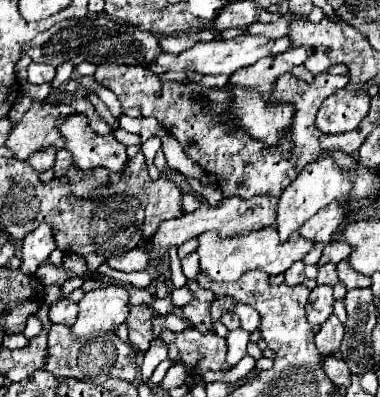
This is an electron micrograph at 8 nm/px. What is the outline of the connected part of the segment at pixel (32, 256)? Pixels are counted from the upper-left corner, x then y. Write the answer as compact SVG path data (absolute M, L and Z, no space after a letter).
M40 224L34 232L30 232L22 240L22 266L20 272L32 276L36 268L50 256L50 252L56 248L52 238L52 228L48 224Z

